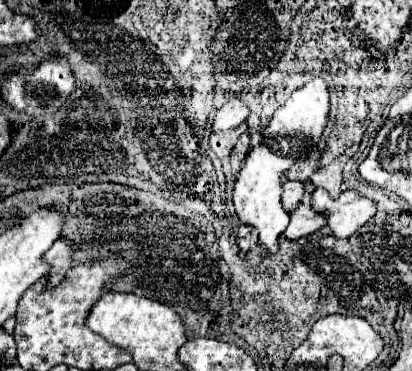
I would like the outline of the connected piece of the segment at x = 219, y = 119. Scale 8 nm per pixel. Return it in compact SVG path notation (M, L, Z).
M232 98L232 100L228 100L228 102L218 110L218 114L216 114L216 118L214 118L212 130L218 132L218 130L236 128L236 126L242 124L248 116L250 116L250 108L246 106L246 102L240 100L240 98Z

